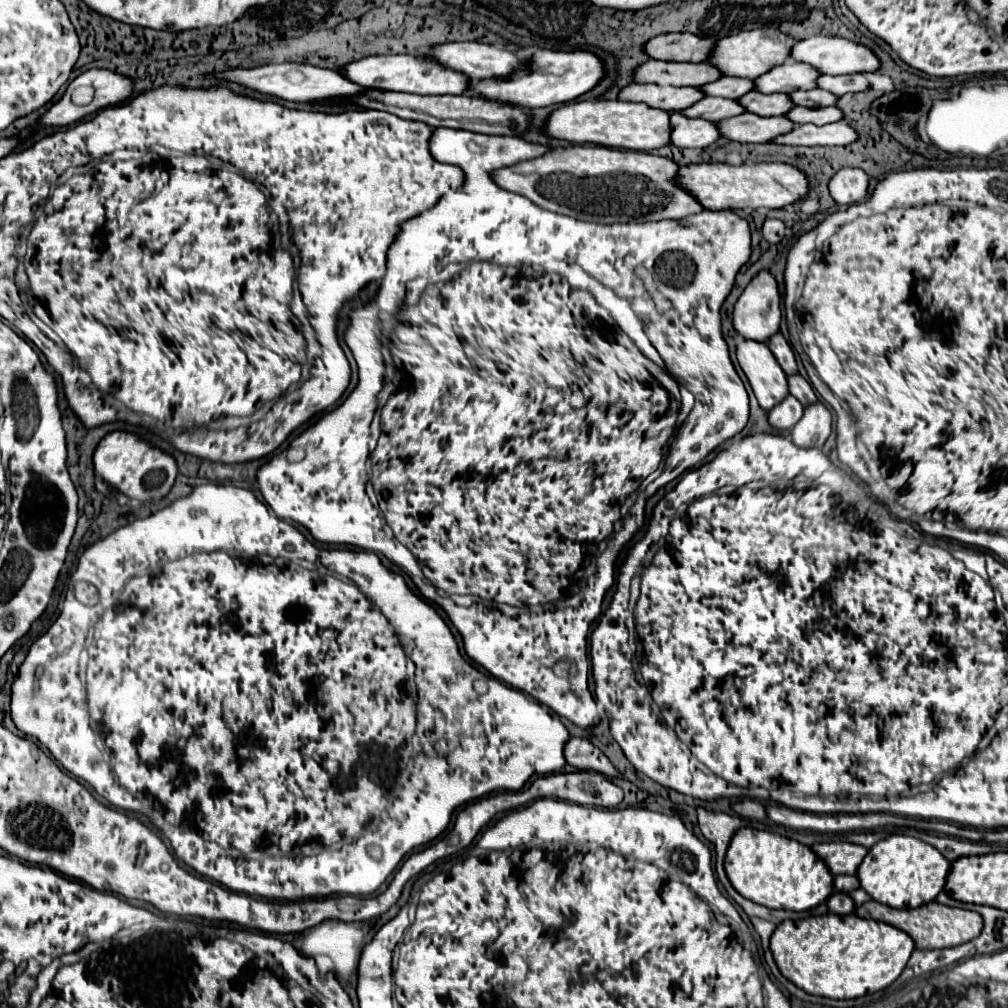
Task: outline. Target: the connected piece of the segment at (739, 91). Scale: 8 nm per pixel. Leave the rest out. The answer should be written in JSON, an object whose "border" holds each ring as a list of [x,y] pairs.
{"border":[[[721,77],[713,83],[707,83],[707,87],[701,87],[705,95],[713,97],[727,97],[727,99],[741,99],[745,93],[755,89],[755,83],[745,77]]]}

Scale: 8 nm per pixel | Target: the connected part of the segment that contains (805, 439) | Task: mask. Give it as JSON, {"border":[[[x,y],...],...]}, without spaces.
{"border":[[[817,401],[805,407],[801,421],[791,429],[791,439],[799,447],[823,447],[831,435],[831,413]]]}

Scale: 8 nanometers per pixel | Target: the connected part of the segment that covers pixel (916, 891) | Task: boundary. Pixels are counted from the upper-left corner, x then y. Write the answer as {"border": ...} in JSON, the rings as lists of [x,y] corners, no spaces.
{"border":[[[891,835],[869,849],[867,857],[859,865],[857,877],[861,887],[877,903],[895,909],[915,909],[937,899],[945,887],[949,869],[951,863],[935,847],[929,847],[929,843],[907,835]]]}

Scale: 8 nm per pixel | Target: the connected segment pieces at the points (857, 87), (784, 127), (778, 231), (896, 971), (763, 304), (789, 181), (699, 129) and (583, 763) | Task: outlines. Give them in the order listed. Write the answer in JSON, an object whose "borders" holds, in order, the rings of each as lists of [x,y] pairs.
{"borders":[[[[851,73],[851,75],[821,75],[821,79],[817,79],[817,87],[827,89],[841,97],[845,93],[867,91],[871,85],[863,73]]],[[[755,113],[737,115],[733,119],[721,121],[723,137],[737,143],[767,143],[779,135],[795,129],[795,123],[787,117],[761,117]]],[[[767,219],[765,225],[763,225],[763,229],[761,229],[761,233],[763,233],[763,237],[765,237],[769,243],[777,245],[777,243],[781,243],[781,239],[785,237],[785,223],[779,221],[779,219]]],[[[835,913],[779,923],[771,937],[771,951],[779,971],[799,989],[829,999],[857,999],[889,987],[903,973],[913,949],[913,939],[901,929],[895,929],[893,925],[873,919],[861,919],[857,915],[839,917]]],[[[769,269],[759,271],[735,303],[735,329],[747,339],[767,341],[779,331],[783,317],[781,301],[783,297],[775,275]]],[[[697,163],[681,169],[681,187],[689,187],[705,209],[783,209],[807,197],[807,175],[789,163],[753,163],[753,165],[727,165],[727,163]]],[[[679,113],[671,115],[671,145],[675,147],[709,147],[721,137],[717,123],[691,119]]],[[[571,737],[569,743],[565,745],[565,759],[571,767],[579,771],[595,771],[605,777],[619,777],[617,769],[611,765],[611,761],[597,749],[593,747],[587,739],[581,737]]]]}

